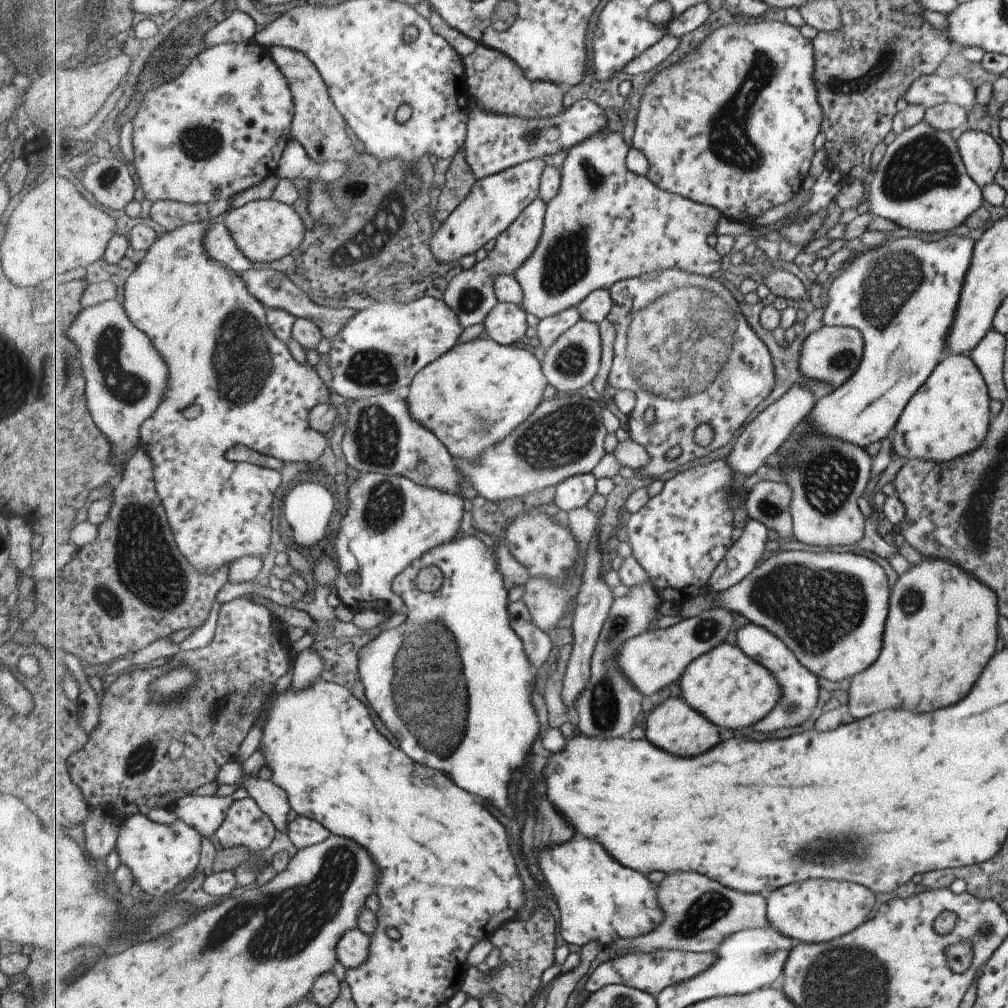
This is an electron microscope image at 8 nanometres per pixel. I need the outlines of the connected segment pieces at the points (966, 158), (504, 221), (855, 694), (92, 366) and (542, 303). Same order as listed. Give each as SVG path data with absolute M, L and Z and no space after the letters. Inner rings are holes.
M967 129L957 138L956 144L965 173L979 189L995 180L1001 156L999 146L989 134Z
M533 159L483 180L476 180L472 193L434 234L432 250L437 260L449 264L466 254L469 256L479 252L489 240L501 237L521 217L525 208L540 196L541 176L545 166L545 160Z
M925 558L917 565L910 566L889 592L889 614L885 620L883 646L877 662L850 678L846 690L848 713L855 721L885 708L903 708L919 714L925 712L925 692L933 710L951 706L965 698L995 650L993 646L997 640L999 620L996 602L995 593L987 585L947 561Z
M117 300L85 308L69 325L67 336L81 350L89 412L111 440L111 462L115 466L127 466L128 460L141 448L142 426L160 409L161 402L167 400L171 370L149 336L131 322L124 304Z
M620 123L603 128L568 150L561 170L561 189L549 202L539 246L514 275L523 288L521 306L527 313L539 319L556 316L580 305L595 290L610 290L621 280L655 270L679 268L711 277L721 270L721 254L709 244L709 236L719 232L717 226L724 215L713 206L657 188L651 178L631 172L627 166L627 156L633 147L633 143L630 146L625 144Z

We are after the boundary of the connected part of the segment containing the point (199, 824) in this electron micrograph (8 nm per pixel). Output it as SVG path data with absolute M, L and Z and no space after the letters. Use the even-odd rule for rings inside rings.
M187 795L177 801L172 808L179 819L200 832L204 838L214 839L217 829L225 822L234 802L231 795L212 797Z

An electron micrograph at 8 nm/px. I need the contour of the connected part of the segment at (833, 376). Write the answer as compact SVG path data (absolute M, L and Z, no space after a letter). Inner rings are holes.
M823 325L812 332L804 342L799 355L799 372L813 380L822 380L833 384L834 388L848 380L857 368L862 355L862 336L860 330L853 327Z

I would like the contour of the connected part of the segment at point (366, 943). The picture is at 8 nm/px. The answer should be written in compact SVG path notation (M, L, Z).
M360 928L348 930L337 945L339 961L345 969L359 969L370 957L371 938Z

